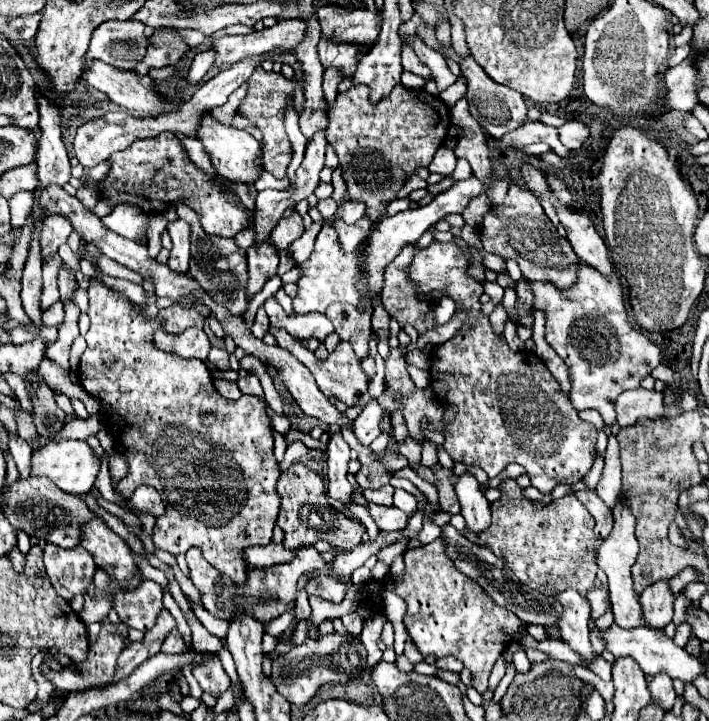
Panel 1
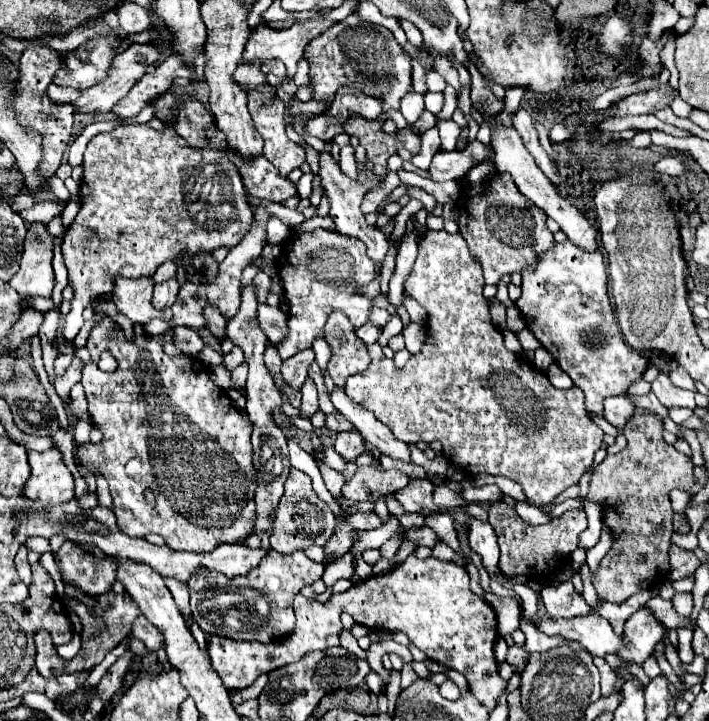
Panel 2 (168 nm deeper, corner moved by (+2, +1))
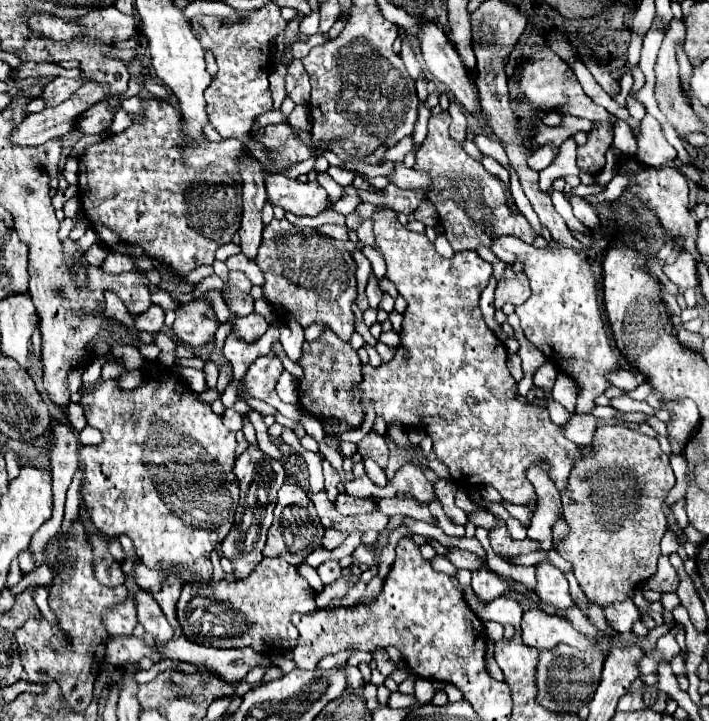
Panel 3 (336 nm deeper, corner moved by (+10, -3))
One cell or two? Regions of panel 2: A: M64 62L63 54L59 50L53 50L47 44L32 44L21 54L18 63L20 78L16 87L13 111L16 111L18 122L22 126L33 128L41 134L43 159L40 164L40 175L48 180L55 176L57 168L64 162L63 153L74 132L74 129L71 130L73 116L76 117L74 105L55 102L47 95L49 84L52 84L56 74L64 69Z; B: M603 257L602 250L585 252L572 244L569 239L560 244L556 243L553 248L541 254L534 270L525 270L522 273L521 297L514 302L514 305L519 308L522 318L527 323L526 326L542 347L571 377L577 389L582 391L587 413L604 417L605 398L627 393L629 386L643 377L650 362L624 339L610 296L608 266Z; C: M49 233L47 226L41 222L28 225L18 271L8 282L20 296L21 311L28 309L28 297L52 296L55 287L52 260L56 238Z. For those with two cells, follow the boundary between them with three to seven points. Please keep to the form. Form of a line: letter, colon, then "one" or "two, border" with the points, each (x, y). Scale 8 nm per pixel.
A: one
B: one
C: one

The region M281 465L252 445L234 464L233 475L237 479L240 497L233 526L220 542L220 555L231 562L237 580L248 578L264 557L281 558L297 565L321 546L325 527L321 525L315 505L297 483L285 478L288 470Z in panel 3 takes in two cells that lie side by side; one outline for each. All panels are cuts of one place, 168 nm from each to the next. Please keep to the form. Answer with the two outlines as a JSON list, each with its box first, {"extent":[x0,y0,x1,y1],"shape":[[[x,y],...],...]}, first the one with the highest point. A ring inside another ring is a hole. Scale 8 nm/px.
[{"extent":[220,445,288,580],"shape":[[[252,445],[246,448],[234,464],[233,475],[237,479],[240,497],[233,526],[220,542],[220,555],[231,562],[233,576],[237,580],[248,578],[249,574],[255,571],[257,565],[263,561],[266,537],[274,520],[278,492],[288,482],[288,478],[285,478],[288,470],[281,465],[281,462],[275,461]]]},{"extent":[264,481,325,565],"shape":[[[288,481],[279,489],[274,520],[269,527],[264,547],[264,557],[281,558],[292,565],[301,564],[316,548],[320,548],[325,527],[317,515],[309,495],[293,481]]]}]

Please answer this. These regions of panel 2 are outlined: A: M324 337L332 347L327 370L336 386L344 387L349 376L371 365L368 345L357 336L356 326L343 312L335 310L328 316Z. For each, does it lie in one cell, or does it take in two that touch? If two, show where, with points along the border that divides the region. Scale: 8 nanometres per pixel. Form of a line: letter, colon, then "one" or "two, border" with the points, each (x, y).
A: one

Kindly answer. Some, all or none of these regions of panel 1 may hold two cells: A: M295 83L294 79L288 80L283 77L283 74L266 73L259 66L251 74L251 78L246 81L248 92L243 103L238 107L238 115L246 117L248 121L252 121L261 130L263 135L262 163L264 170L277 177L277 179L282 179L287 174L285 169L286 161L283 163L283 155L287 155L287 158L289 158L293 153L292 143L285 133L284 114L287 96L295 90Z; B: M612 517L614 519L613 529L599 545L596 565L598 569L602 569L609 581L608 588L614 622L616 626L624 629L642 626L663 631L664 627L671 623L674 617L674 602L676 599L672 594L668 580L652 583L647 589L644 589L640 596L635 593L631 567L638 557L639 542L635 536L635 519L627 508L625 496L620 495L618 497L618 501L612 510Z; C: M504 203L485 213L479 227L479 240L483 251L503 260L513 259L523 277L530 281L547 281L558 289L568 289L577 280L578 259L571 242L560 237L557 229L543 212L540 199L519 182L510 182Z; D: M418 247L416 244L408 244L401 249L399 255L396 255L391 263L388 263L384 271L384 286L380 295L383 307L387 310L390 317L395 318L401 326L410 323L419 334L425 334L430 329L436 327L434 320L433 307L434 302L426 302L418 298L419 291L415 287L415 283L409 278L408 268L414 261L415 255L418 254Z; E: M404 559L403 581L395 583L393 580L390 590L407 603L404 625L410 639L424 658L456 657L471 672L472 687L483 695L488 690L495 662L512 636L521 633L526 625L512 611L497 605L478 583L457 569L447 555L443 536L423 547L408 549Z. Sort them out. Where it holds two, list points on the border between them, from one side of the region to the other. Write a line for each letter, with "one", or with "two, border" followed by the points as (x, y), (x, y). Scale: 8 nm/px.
A: one
B: two, border (639, 596), (638, 602), (642, 618), (648, 626)
C: one
D: one
E: one

